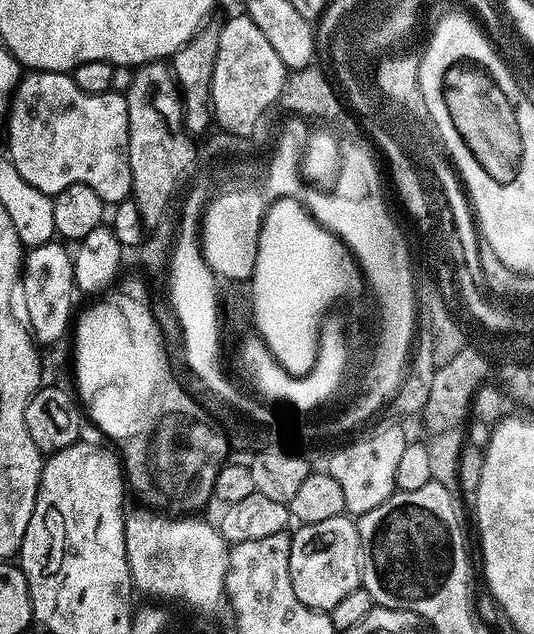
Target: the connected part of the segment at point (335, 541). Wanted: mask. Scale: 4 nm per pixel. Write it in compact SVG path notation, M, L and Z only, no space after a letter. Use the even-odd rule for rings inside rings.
M351 515L325 518L322 522L302 524L291 533L290 546L290 582L298 602L319 612L328 612L346 594L361 587L360 570L362 567L362 549L360 529Z

